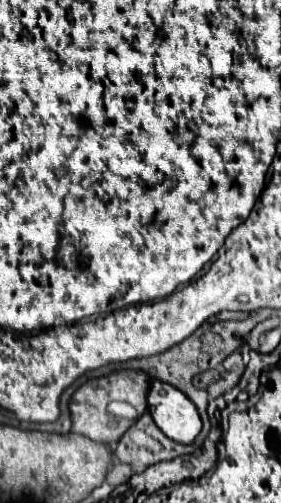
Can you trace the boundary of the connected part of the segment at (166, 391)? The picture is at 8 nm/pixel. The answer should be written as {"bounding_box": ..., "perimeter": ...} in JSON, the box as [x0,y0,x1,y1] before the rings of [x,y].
{"bounding_box":[147,379,201,445],"perimeter":[[[159,379],[149,381],[147,411],[155,425],[177,443],[189,445],[201,431],[199,413],[187,395]]]}

